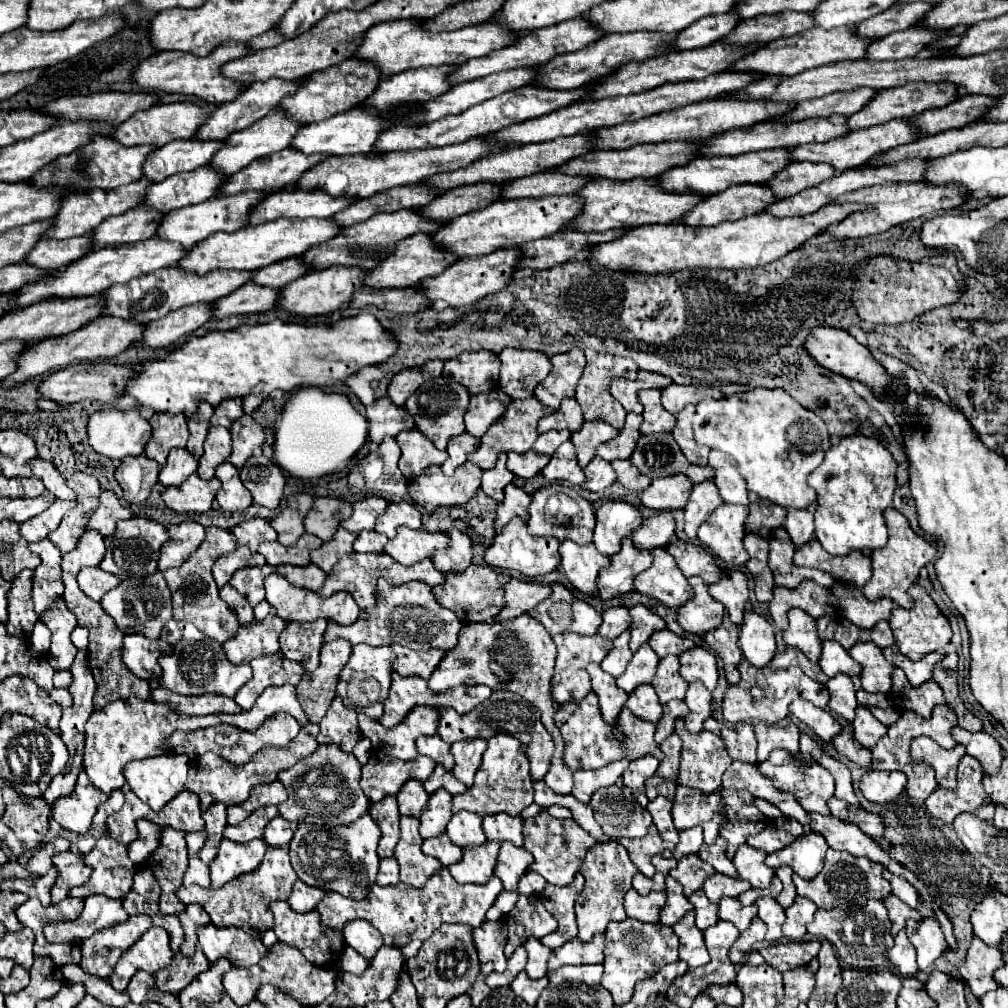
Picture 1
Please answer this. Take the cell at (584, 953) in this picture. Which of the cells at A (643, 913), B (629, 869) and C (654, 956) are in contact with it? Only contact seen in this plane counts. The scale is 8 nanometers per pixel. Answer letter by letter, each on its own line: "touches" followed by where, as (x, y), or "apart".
A: apart
B: touches (590, 939)
C: touches (603, 949)

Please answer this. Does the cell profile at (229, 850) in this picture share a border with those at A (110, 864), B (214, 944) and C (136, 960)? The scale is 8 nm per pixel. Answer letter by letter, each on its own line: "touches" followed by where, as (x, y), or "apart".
A: apart
B: apart
C: apart

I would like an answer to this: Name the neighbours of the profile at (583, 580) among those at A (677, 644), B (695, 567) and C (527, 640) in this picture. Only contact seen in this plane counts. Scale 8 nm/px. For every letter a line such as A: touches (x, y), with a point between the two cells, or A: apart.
A: apart
B: apart
C: apart

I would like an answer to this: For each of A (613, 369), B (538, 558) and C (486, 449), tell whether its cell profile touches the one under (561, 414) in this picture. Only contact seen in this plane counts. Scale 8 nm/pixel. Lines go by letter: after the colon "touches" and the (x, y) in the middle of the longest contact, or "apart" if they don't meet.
A: touches (580, 408)
B: apart
C: touches (540, 420)

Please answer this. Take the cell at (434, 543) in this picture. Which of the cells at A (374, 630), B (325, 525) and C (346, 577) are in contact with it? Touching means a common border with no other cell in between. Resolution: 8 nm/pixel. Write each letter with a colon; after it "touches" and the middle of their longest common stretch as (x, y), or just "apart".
A: apart
B: apart
C: touches (405, 564)

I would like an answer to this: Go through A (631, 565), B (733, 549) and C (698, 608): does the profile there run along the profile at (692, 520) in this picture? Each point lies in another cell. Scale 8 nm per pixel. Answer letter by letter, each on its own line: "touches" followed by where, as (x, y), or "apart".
A: apart
B: touches (707, 518)
C: apart

